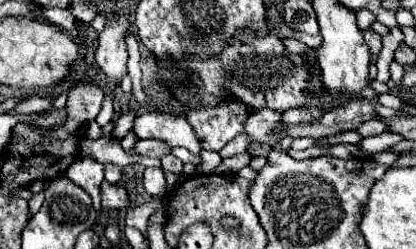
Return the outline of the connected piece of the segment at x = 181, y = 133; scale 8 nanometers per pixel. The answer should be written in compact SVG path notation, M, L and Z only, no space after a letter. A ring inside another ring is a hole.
M152 111L142 113L142 115L136 115L132 133L138 139L160 137L172 147L176 147L176 145L186 147L192 155L198 155L198 151L200 151L196 135L184 117L176 117L176 115L168 115L168 113L152 113Z

